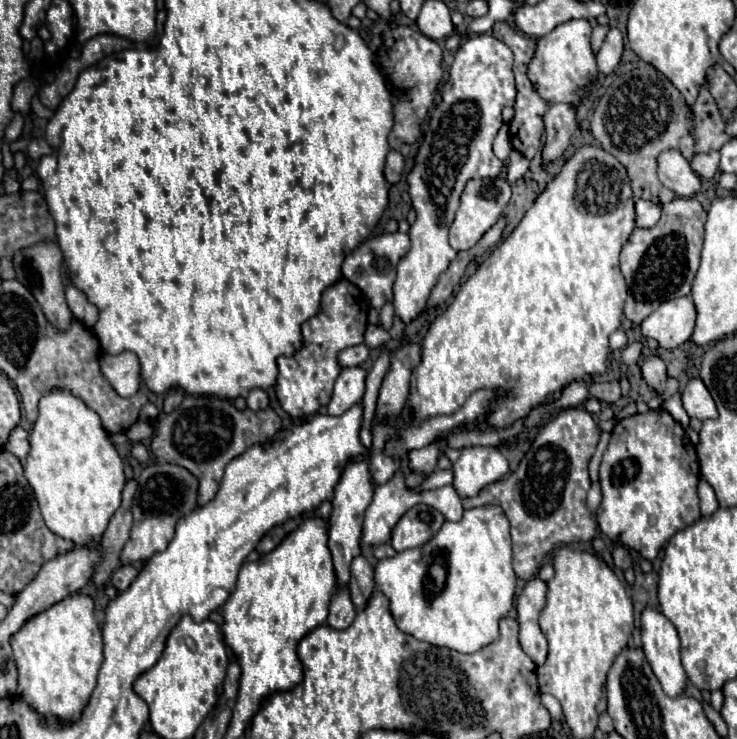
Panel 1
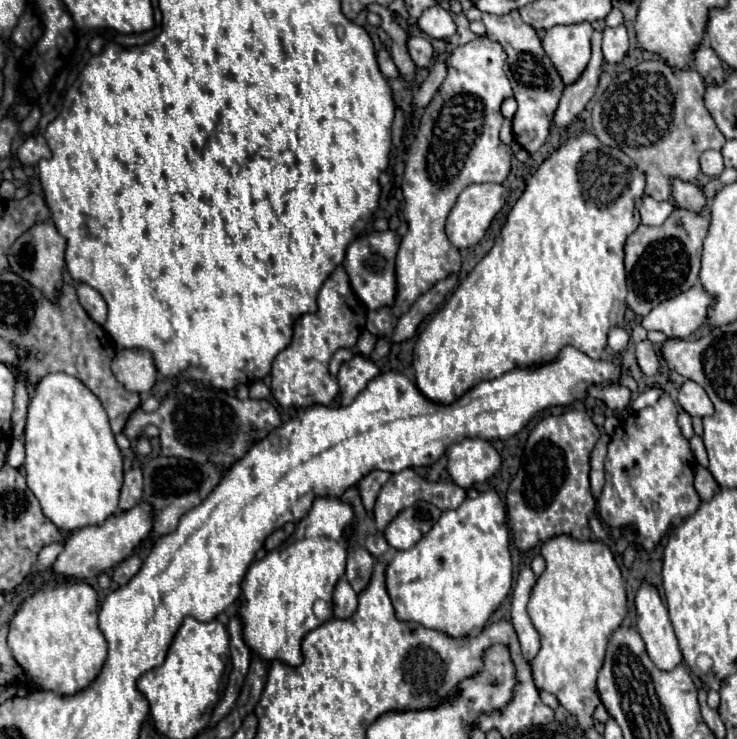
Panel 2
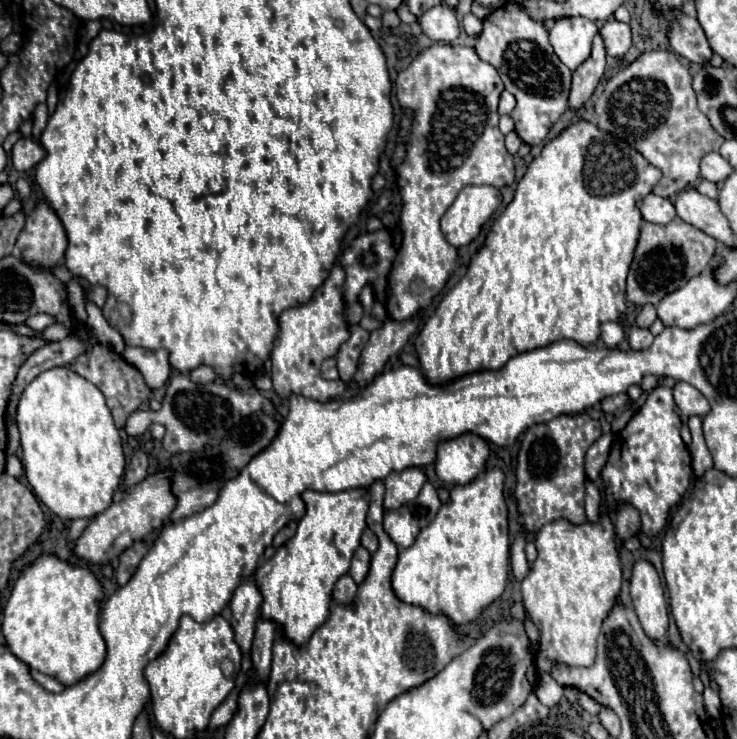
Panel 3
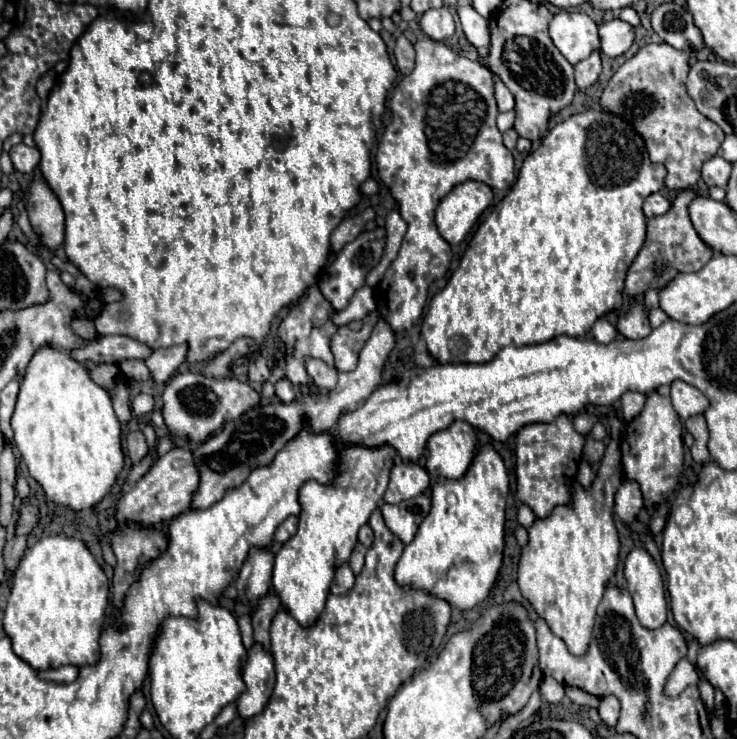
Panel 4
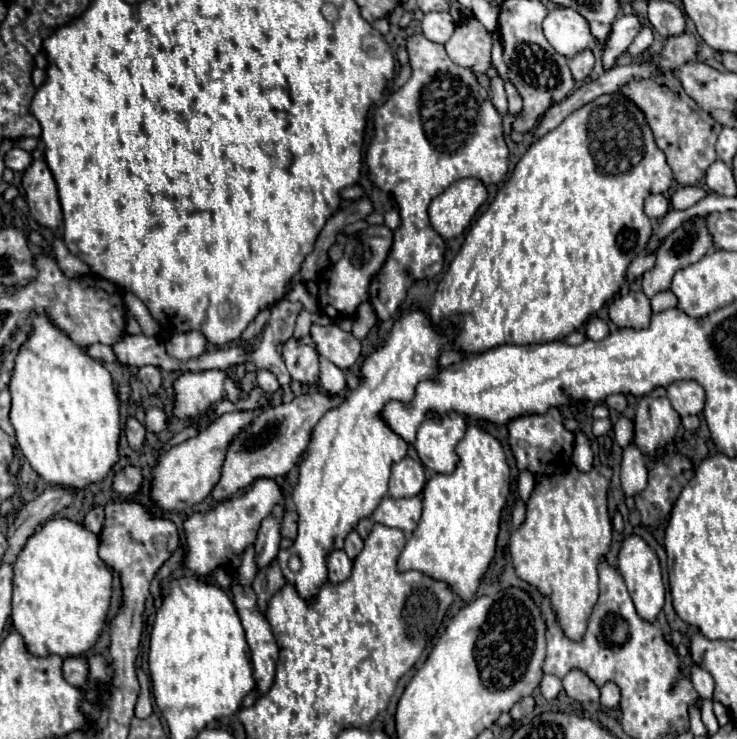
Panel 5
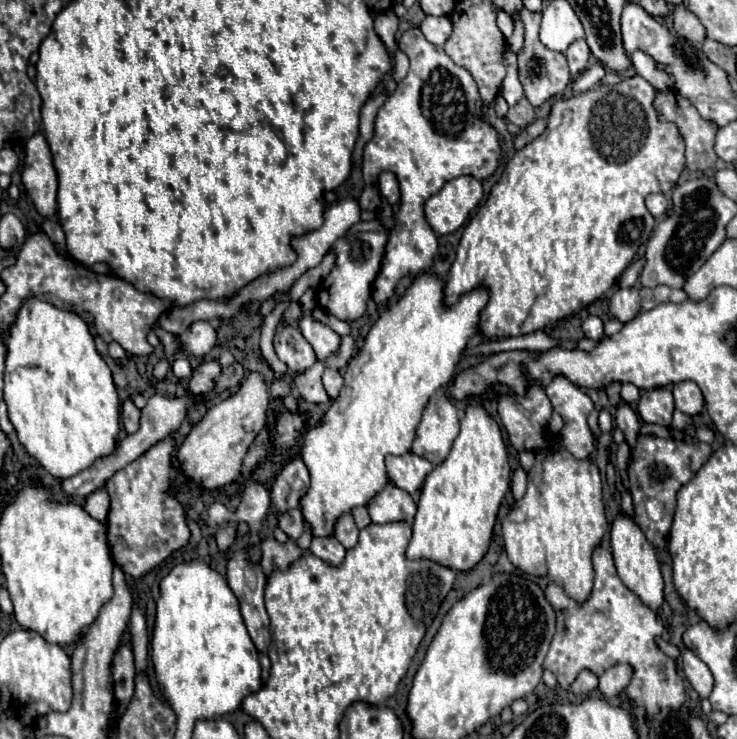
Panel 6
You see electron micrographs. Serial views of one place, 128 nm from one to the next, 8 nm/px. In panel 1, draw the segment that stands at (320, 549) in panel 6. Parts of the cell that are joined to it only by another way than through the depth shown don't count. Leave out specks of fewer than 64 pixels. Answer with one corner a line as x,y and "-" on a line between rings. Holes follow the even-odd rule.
340,588
330,602
326,624
334,630
346,630
354,622
354,618
356,618
356,608
350,600
348,588

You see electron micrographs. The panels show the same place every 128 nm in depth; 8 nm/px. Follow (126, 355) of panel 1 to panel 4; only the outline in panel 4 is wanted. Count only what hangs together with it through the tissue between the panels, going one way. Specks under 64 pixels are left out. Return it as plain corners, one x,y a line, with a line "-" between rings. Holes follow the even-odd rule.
170,346
170,348
158,348
154,350
144,362
150,370
150,376
156,384
166,384
170,376
178,370
178,366
184,362
186,346

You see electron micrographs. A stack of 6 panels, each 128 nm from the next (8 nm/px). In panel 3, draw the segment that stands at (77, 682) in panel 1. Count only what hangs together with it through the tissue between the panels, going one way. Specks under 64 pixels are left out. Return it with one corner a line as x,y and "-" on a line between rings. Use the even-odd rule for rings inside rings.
40,556
12,588
4,610
2,634
10,652
30,668
72,686
96,672
106,656
106,642
98,630
102,586
84,566
70,566
56,556

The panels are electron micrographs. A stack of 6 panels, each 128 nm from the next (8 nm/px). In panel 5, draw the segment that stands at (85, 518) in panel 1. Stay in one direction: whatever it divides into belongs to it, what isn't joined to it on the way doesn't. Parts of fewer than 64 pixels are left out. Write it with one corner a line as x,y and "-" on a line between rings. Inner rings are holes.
46,316
34,318
34,332
20,348
8,388
12,394
10,422
34,472
52,486
76,490
108,478
120,458
120,414
112,376

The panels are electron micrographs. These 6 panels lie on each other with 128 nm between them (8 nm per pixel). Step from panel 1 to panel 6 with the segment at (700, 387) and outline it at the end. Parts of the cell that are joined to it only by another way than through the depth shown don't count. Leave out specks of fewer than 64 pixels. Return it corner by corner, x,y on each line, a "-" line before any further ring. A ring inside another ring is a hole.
678,382
674,384
672,388
672,394
674,394
674,400
676,400
676,408
688,416
694,416
702,410
704,406
704,396
698,388
696,382

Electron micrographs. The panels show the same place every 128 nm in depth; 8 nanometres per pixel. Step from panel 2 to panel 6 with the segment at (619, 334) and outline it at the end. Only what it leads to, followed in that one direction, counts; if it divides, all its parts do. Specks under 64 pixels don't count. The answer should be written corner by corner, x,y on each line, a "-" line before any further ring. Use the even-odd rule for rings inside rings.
588,316
584,322
582,322
582,330
586,334
586,338
590,340
600,340
602,334
604,334
604,326
602,326
602,320
598,316

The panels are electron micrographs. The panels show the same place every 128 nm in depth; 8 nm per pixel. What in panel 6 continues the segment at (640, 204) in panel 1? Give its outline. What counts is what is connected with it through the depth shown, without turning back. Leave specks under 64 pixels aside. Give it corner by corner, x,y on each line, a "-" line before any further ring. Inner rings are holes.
648,194
646,196
646,206
656,220
660,220
668,212
668,200
664,198
664,194

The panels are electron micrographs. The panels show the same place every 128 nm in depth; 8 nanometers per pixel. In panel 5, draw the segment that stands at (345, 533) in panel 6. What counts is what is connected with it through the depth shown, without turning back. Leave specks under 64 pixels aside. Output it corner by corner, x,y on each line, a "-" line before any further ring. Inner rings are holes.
350,532
344,544
344,552
348,554
350,560
354,560
362,552
362,546
364,546
364,540
358,536
358,532

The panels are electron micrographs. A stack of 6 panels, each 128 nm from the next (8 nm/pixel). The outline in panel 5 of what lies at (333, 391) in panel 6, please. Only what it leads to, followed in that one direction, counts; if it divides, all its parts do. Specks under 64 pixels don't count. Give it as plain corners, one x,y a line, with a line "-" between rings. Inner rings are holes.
320,356
320,372
322,372
322,388
330,394
338,394
344,390
344,372
336,368
328,358

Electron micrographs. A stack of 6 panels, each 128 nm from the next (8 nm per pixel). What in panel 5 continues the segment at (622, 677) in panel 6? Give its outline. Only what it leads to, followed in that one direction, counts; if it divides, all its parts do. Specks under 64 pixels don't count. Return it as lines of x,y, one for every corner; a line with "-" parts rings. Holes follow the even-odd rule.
606,684
604,688
600,688
600,702
604,708
608,710
614,710
618,708
618,702
620,702
620,690
616,688
616,684

